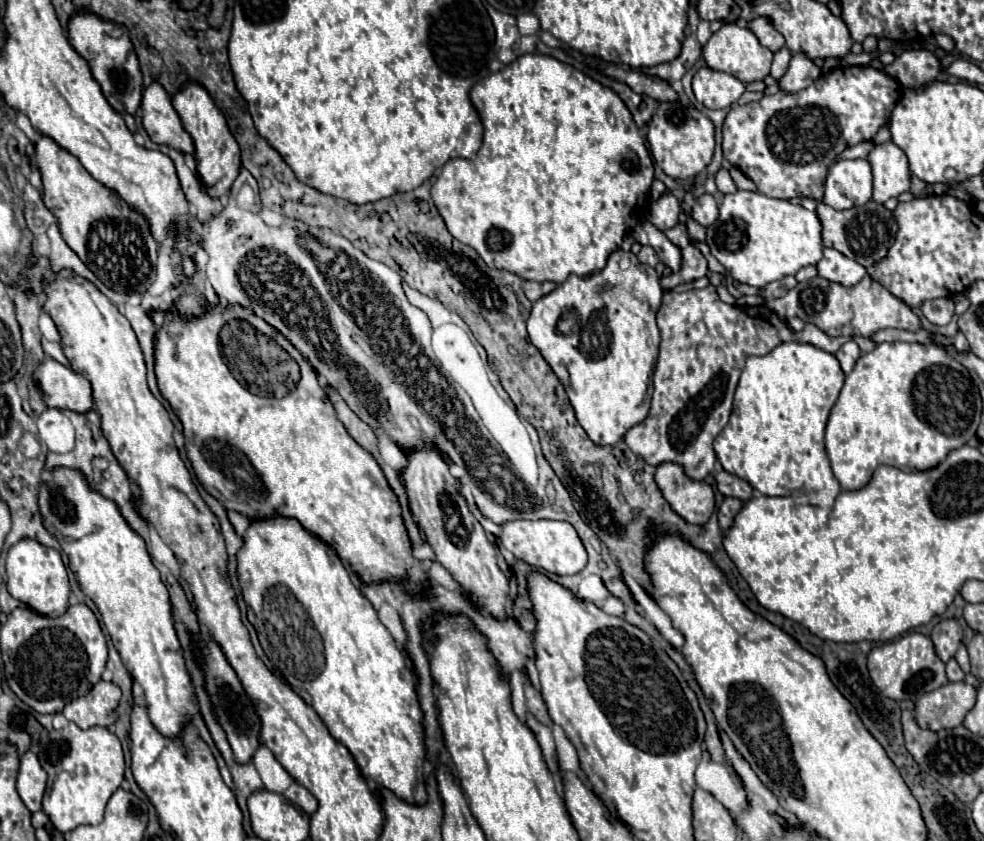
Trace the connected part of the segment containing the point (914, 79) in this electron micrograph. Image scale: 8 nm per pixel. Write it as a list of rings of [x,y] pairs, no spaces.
[[[909,50],[903,52],[893,64],[883,68],[883,72],[895,78],[903,88],[919,88],[939,76],[943,70],[939,58],[929,50]]]

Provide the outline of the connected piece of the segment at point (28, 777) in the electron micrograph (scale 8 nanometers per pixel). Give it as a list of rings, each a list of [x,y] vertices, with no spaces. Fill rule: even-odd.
[[[27,752],[25,756],[21,756],[21,768],[19,768],[19,776],[17,776],[17,792],[31,812],[41,810],[45,786],[47,786],[45,770],[41,768],[37,756],[33,752]]]

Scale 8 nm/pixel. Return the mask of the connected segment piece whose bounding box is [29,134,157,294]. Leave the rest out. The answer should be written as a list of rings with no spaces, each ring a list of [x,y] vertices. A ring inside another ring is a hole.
[[[39,136],[29,154],[31,166],[41,174],[43,202],[55,214],[59,232],[85,266],[101,282],[117,292],[145,292],[155,282],[157,242],[151,236],[147,218],[131,208],[115,190],[95,180],[81,162],[49,136]]]

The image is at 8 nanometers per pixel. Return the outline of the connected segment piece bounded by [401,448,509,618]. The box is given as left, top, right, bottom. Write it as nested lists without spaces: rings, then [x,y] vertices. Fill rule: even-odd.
[[[437,448],[409,450],[407,466],[401,470],[401,478],[409,496],[409,508],[419,528],[427,534],[427,542],[435,550],[437,560],[449,570],[449,574],[461,584],[465,592],[477,598],[479,606],[487,614],[495,618],[505,618],[509,578],[499,570],[493,544],[487,540],[477,518],[469,512],[457,480],[449,474],[447,456]]]

